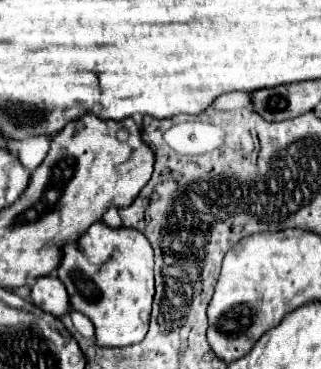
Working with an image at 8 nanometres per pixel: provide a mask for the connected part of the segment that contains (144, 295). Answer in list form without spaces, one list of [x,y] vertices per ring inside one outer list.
[[[103,223],[91,225],[77,245],[63,247],[63,259],[57,269],[57,277],[69,293],[71,309],[83,313],[93,323],[99,347],[127,347],[145,339],[155,294],[154,251],[141,231],[125,227],[111,229]]]

